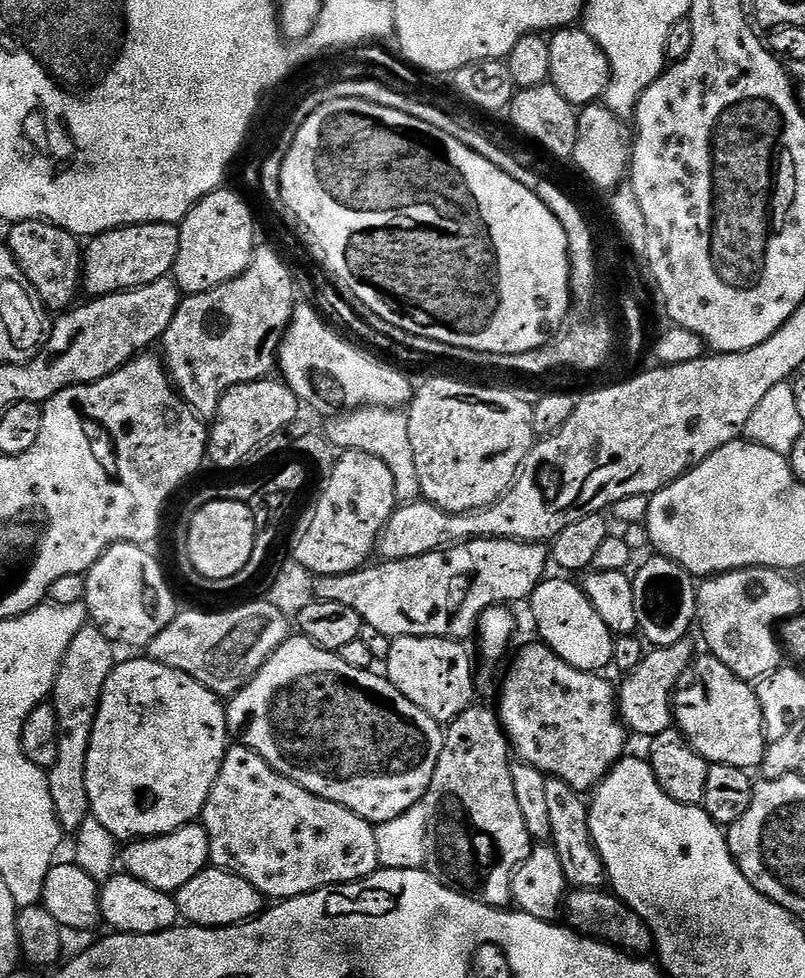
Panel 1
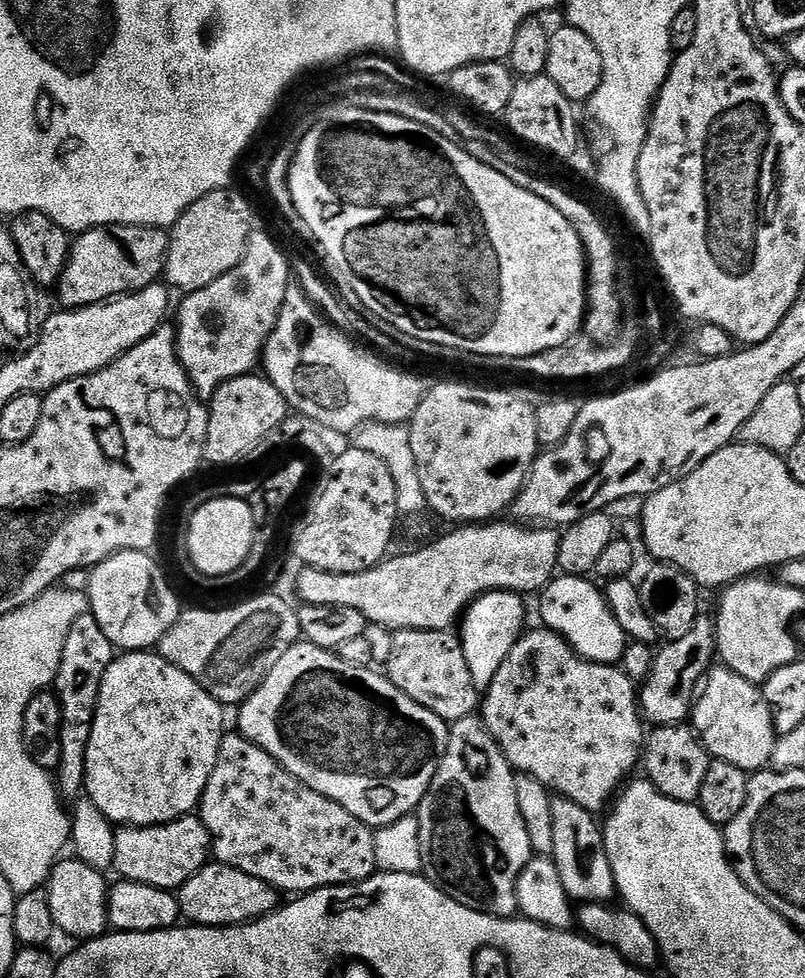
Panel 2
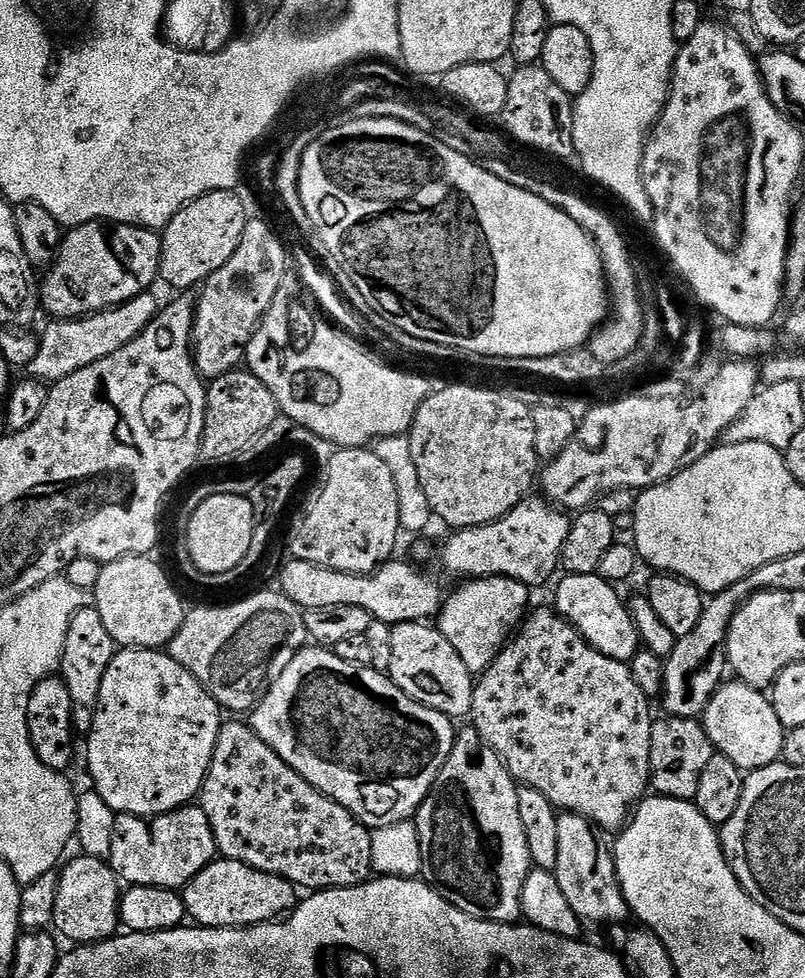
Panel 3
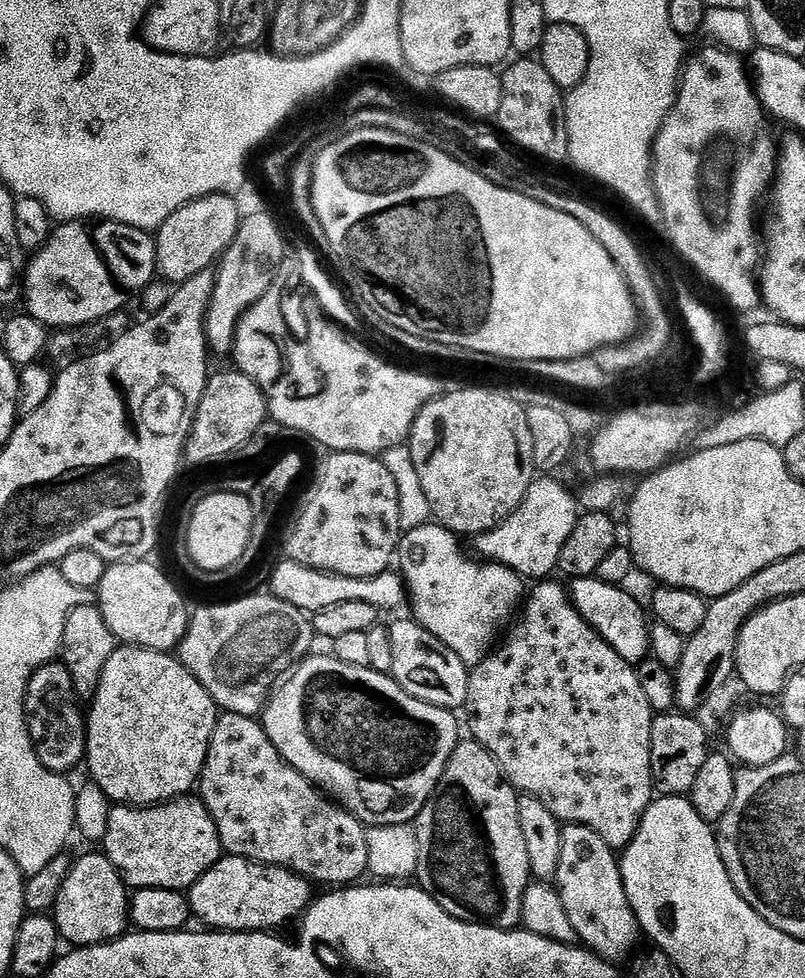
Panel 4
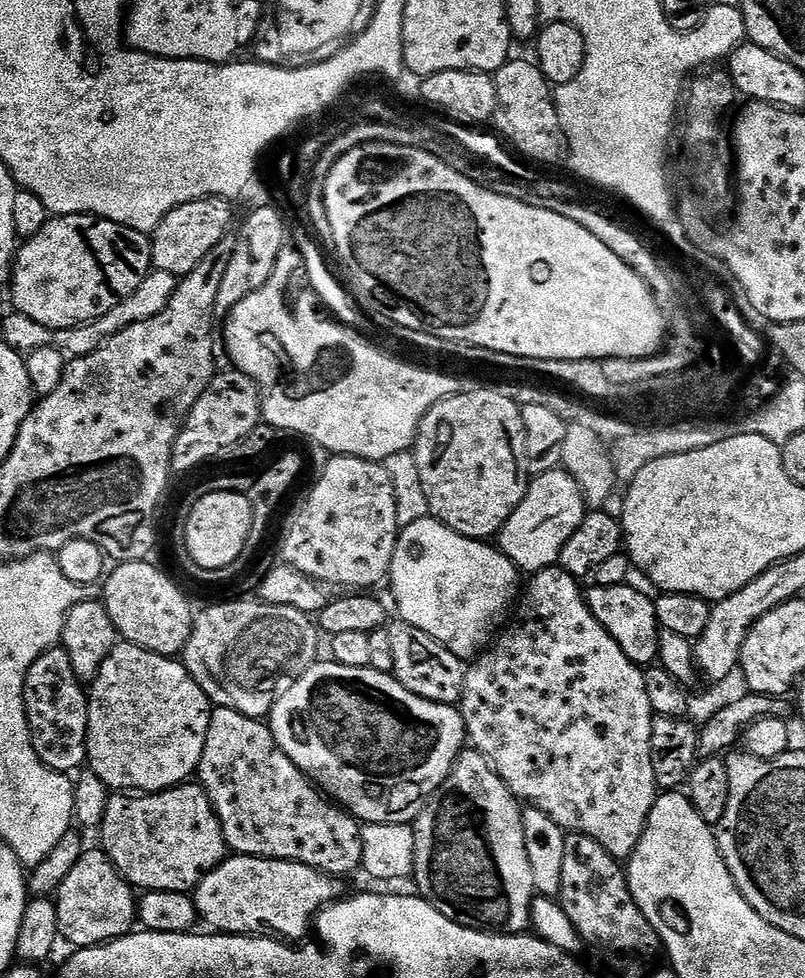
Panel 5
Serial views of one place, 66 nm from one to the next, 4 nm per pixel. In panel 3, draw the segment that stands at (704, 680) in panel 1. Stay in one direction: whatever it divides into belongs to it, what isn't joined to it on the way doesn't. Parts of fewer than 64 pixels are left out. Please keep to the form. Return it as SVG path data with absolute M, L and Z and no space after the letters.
M747 686L737 689L737 692L726 693L721 704L713 698L704 707L702 723L715 751L749 773L777 763L783 757L786 730L782 722L778 722L771 699L763 691Z

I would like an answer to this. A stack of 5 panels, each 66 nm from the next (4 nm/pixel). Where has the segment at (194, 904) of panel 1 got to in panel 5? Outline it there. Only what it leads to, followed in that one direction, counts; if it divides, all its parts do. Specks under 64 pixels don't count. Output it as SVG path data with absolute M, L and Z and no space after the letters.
M229 855L212 872L202 878L202 882L194 889L197 915L209 924L209 929L230 936L267 936L283 938L288 942L300 942L313 927L320 912L329 904L341 899L341 881L334 876L314 870L302 862L289 860L267 860L257 856Z

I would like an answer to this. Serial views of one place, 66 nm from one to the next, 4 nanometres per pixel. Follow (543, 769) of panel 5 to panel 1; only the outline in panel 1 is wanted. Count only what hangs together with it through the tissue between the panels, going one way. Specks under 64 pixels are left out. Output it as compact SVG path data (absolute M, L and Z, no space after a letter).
M543 642L528 644L516 656L508 677L498 688L498 715L500 726L508 738L511 751L524 764L512 764L510 778L514 782L514 795L518 797L518 806L522 809L522 818L526 818L526 830L533 841L551 841L550 814L546 798L546 782L549 776L556 776L566 786L574 786L581 794L588 794L602 783L608 771L625 755L629 733L620 719L618 688L607 680L607 675L587 672L570 666L554 649Z

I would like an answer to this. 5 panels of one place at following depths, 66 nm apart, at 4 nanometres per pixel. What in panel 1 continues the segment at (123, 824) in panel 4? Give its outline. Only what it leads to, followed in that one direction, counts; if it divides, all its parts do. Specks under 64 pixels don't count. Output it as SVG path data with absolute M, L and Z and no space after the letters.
M193 822L174 830L170 834L149 836L129 843L122 852L122 868L129 876L146 882L158 890L175 894L190 878L194 878L204 868L209 867L210 842L203 823Z

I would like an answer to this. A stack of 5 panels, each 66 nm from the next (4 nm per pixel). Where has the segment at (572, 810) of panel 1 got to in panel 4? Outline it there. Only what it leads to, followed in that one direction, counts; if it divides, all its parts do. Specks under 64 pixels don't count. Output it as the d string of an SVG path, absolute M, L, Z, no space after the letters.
M564 824L563 829L562 855L558 857L554 887L556 893L562 898L562 906L566 906L566 915L574 925L579 943L609 962L624 959L627 961L637 951L636 943L642 940L642 933L638 918L630 906L630 898L626 898L626 886L620 873L620 860L617 853L610 846L606 846L606 842L602 842L602 838L594 834L594 830L586 826Z

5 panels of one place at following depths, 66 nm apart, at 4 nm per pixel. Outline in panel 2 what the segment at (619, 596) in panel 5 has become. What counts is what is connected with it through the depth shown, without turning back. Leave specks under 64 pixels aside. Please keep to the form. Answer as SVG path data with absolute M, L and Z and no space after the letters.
M557 575L539 593L543 627L557 632L582 658L595 664L619 665L630 643L628 635L618 626L618 618L608 605L608 597L583 576Z

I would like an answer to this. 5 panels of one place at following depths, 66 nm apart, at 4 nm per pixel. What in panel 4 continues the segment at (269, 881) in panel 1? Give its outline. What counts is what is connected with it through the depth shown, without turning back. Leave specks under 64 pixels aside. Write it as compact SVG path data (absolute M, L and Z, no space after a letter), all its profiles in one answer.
M233 712L217 715L204 769L198 781L198 796L204 801L208 817L218 830L221 849L227 855L297 872L316 886L352 886L359 881L356 879L360 875L368 872L368 828L357 816L333 802L301 772L294 770L294 766L285 762L257 717Z

